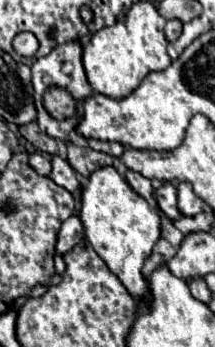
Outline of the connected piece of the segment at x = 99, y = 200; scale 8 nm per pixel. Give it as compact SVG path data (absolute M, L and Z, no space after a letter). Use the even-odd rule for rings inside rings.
M115 167L97 169L85 185L81 201L83 203L79 215L85 227L85 235L97 255L107 263L109 271L119 277L135 303L151 301L149 283L141 269L161 237L159 211L153 209L145 199L141 199L141 195L131 189L129 183L115 171Z

